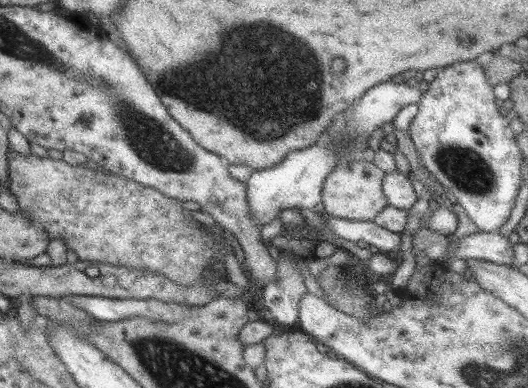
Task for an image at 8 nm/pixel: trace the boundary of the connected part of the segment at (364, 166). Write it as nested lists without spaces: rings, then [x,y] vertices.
[[[363,158],[334,166],[324,178],[322,190],[320,190],[324,213],[338,219],[372,221],[380,210],[388,206],[386,196],[382,193],[382,178],[384,178],[382,170]]]

